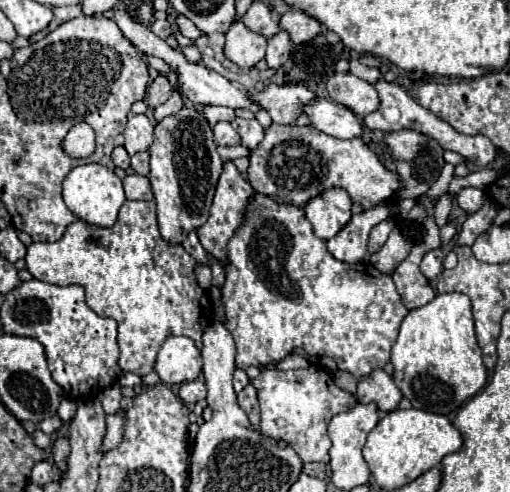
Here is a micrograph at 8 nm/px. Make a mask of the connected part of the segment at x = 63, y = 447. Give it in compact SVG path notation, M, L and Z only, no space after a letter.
M66 438L56 440L54 446L52 446L52 452L54 452L54 462L58 464L58 468L64 470L64 468L66 468L66 462L64 462L64 460L66 460L66 456L68 456L68 452L70 452L68 440L66 440Z

